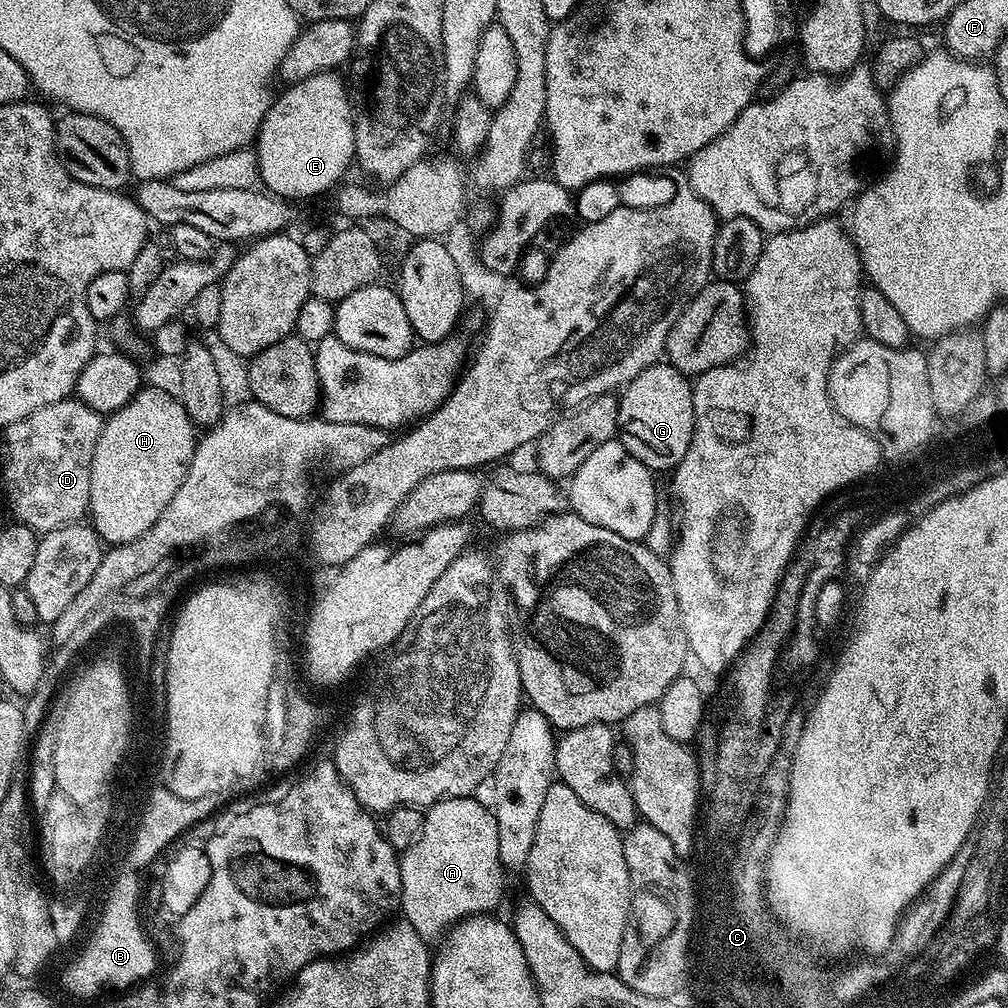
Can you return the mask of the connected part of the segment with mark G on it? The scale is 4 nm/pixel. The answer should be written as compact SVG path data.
M657 362L642 370L624 385L618 399L618 439L653 473L667 473L686 458L692 436L698 427L698 417L692 397L693 381L673 365Z

